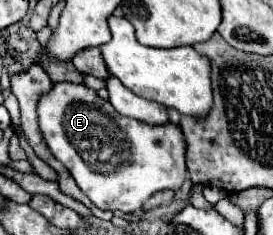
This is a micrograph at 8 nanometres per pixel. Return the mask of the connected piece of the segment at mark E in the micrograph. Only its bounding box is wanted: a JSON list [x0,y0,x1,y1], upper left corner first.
[37,82,187,212]

